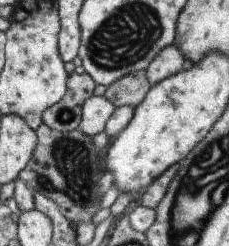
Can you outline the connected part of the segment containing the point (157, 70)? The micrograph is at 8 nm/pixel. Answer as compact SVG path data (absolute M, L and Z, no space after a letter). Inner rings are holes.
M172 44L160 50L160 53L147 65L147 78L153 86L159 81L189 68L192 63L183 55L182 50Z

